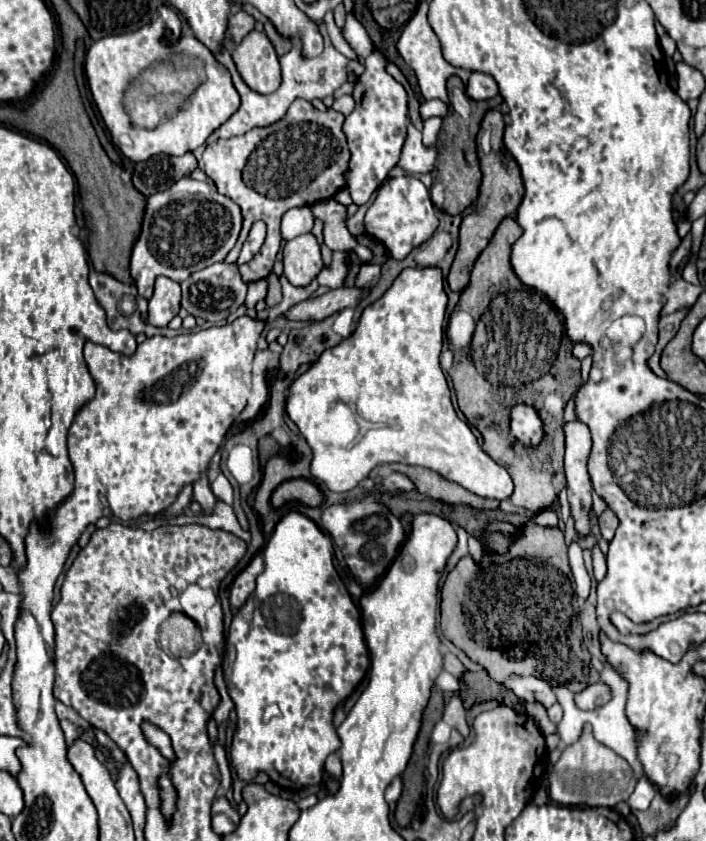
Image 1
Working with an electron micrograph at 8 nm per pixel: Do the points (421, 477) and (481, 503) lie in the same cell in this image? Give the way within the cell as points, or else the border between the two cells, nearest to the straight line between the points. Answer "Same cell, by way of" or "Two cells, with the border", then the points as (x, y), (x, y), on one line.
Same cell, by way of (451, 493)

